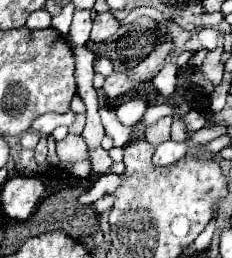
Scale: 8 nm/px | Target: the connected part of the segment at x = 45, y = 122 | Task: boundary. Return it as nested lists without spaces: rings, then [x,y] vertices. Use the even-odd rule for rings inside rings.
[[[48,112],[48,114],[42,114],[34,120],[34,124],[30,126],[32,132],[38,132],[42,136],[50,136],[52,130],[56,126],[70,126],[74,122],[76,114],[74,112],[64,112],[64,114],[56,114],[56,112]]]

